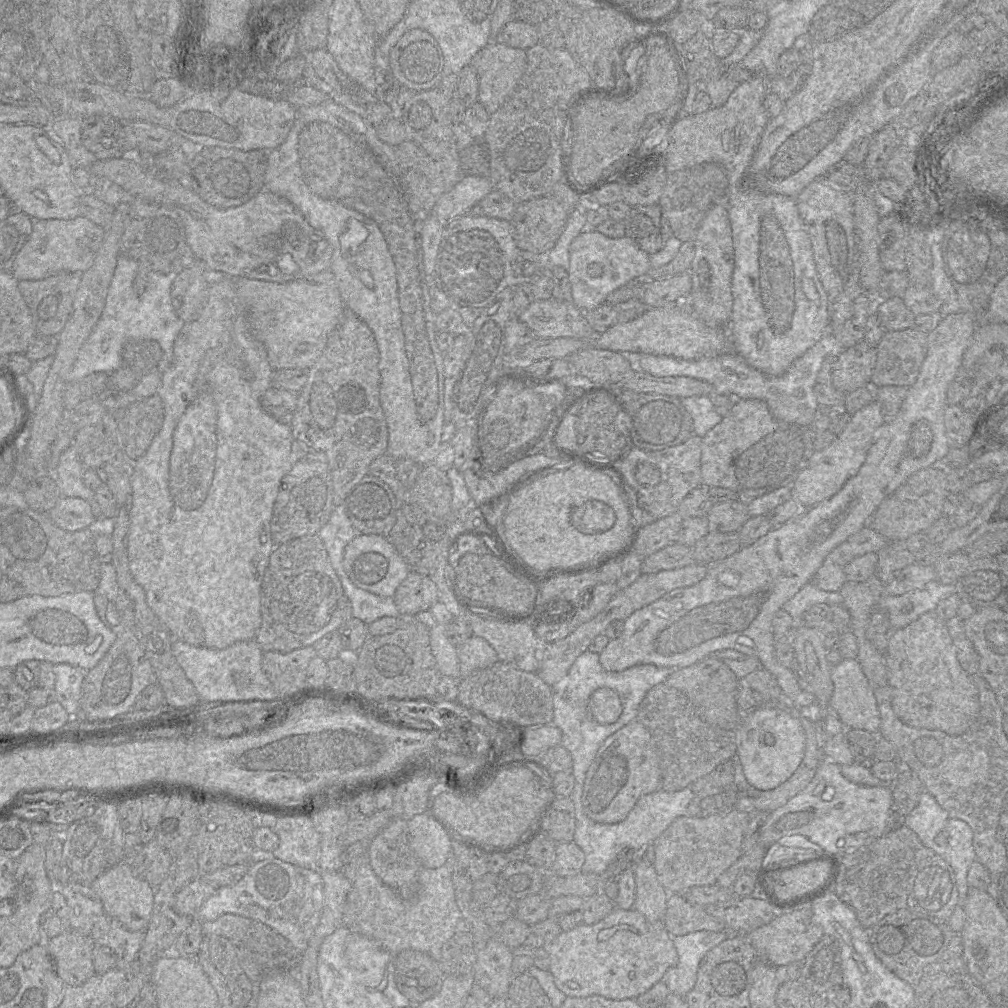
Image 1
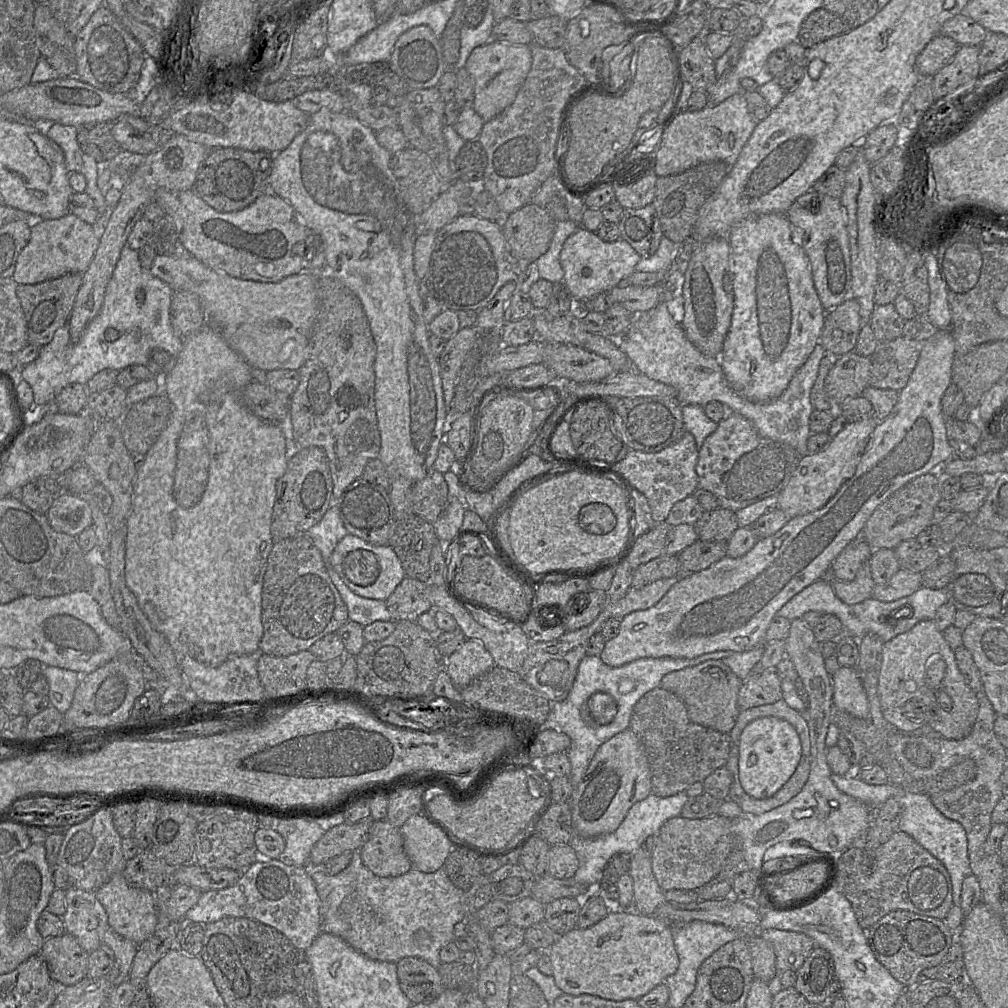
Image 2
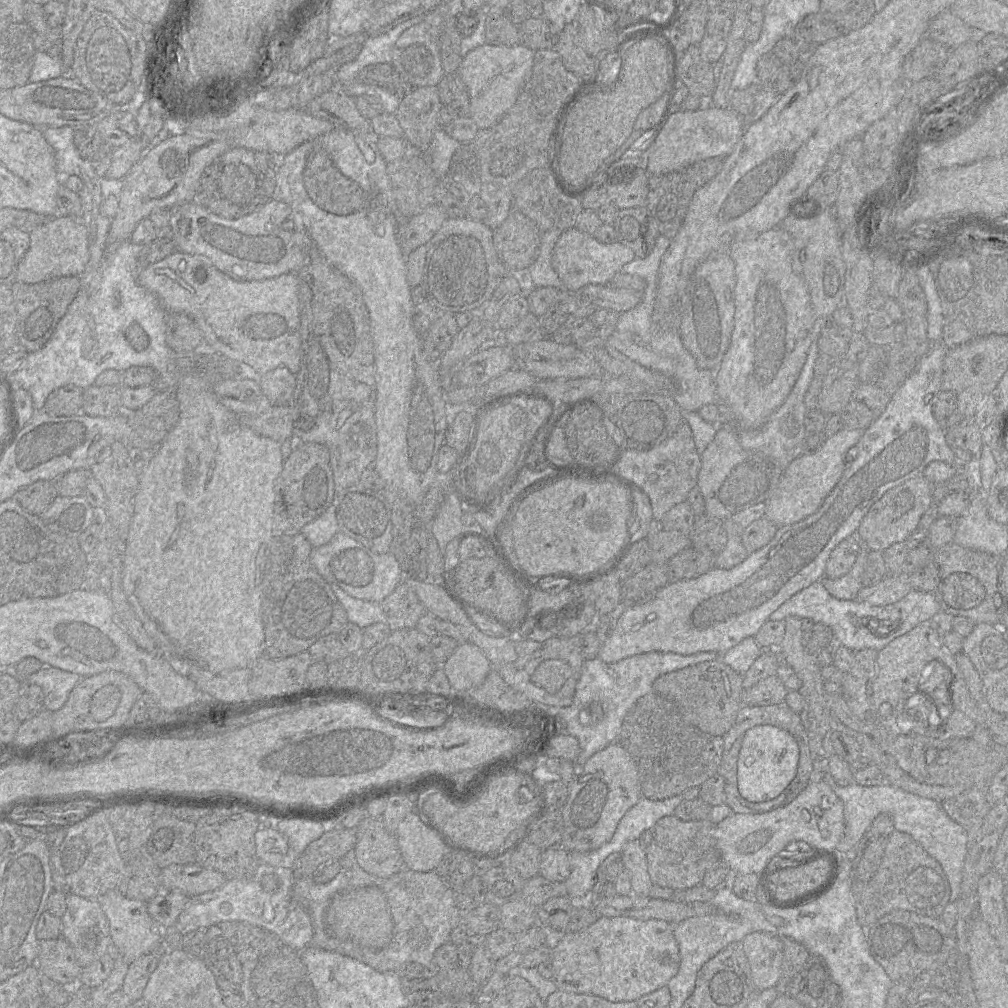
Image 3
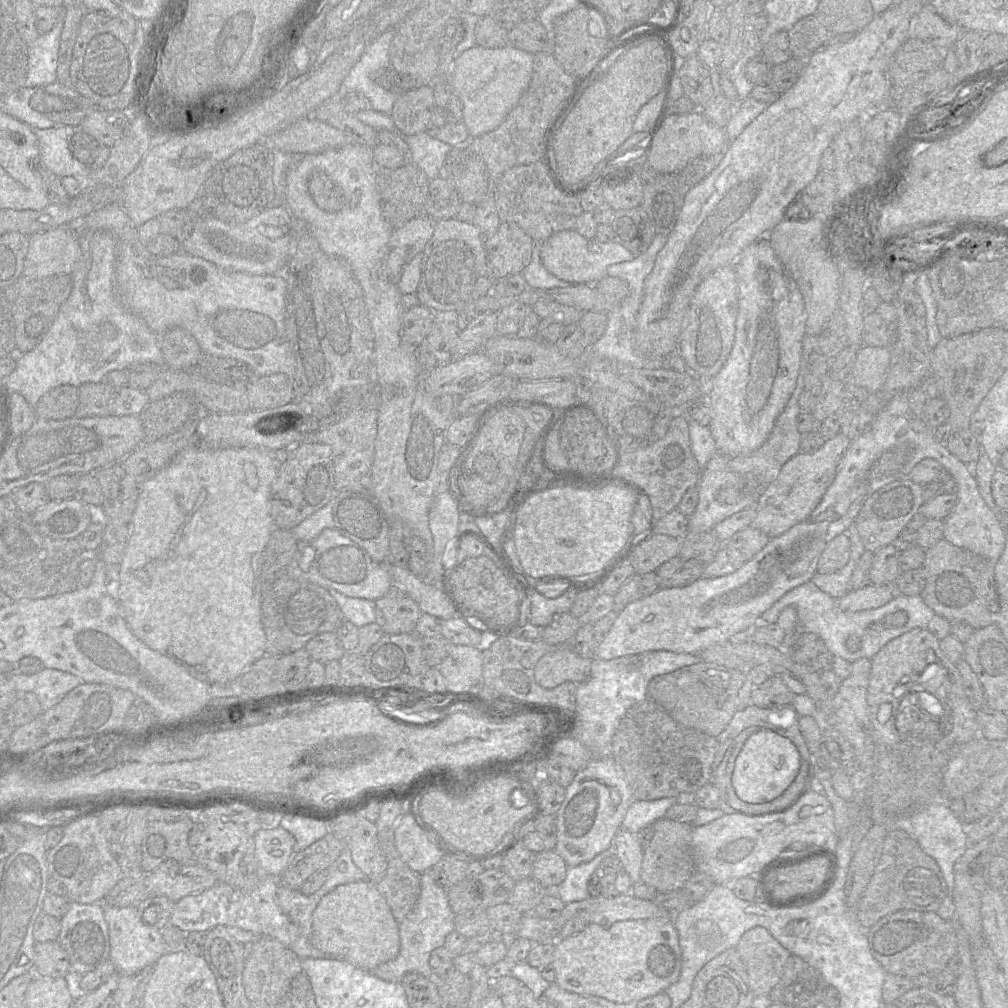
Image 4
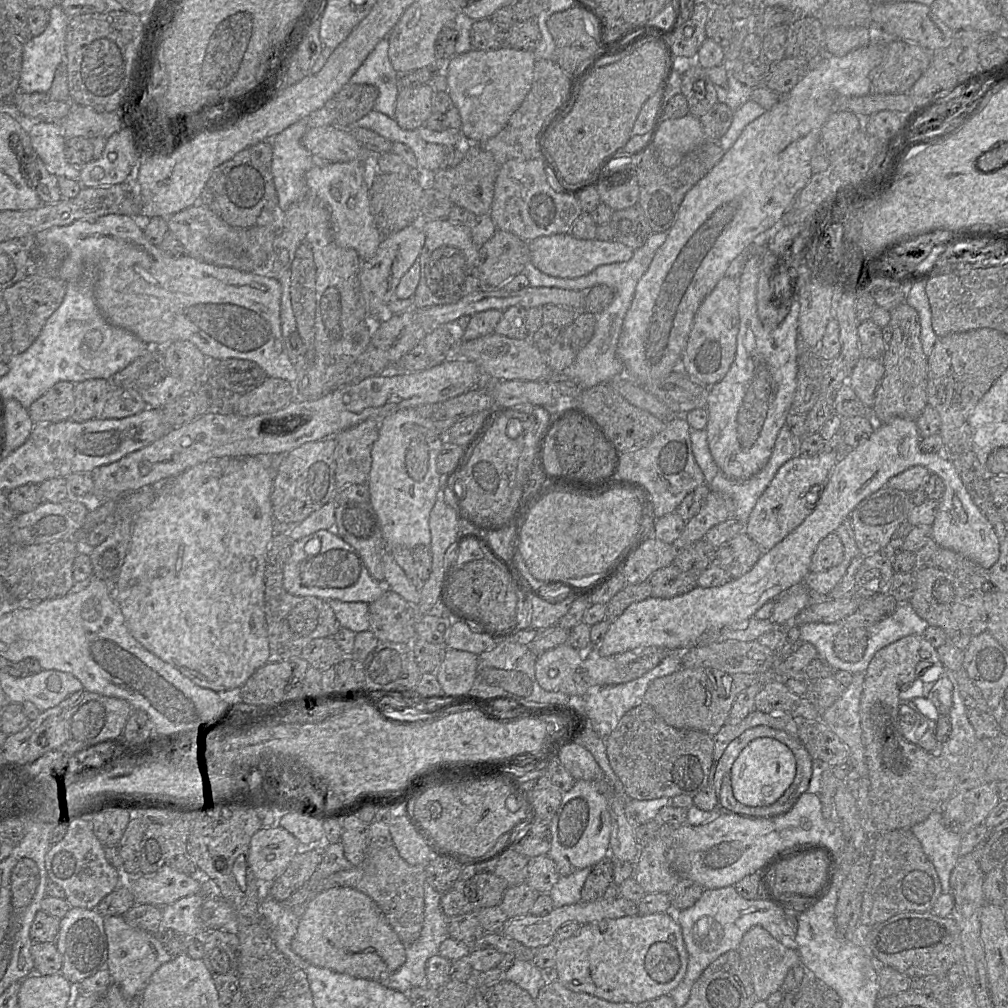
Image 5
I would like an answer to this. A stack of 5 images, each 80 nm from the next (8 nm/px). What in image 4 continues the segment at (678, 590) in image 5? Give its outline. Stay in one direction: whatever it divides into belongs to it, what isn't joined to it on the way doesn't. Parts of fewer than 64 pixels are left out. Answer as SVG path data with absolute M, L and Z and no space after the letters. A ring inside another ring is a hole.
M674 557L655 571L659 588L687 586L702 577L705 566L694 559Z

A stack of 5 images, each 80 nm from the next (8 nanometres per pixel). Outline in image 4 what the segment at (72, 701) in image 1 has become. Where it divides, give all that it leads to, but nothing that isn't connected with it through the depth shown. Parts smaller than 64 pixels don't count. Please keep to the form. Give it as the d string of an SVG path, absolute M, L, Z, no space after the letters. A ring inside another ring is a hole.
M42 668L33 674L12 671L7 675L19 694L34 692L37 695L42 712L57 705L68 692L85 683L71 673L52 668Z

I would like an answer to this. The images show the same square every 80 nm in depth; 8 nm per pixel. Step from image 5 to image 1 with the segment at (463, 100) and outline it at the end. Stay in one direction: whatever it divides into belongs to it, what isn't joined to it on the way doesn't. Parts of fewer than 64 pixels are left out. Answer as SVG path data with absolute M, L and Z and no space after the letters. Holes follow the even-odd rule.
M491 41L474 56L471 65L478 75L478 102L492 115L504 104L521 80L527 66L526 50Z

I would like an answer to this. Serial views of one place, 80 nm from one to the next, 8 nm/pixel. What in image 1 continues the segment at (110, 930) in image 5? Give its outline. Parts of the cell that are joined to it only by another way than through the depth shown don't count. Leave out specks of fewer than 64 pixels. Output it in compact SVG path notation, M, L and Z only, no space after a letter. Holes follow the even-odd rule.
M125 859L102 873L90 887L101 899L106 914L130 931L146 930L153 910L155 888L133 873L129 860Z

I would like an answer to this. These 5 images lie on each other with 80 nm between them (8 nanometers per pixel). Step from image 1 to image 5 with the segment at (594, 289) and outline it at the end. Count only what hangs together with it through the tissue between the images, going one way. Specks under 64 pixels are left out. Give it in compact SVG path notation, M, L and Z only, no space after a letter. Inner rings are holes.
M571 233L538 237L529 242L530 262L541 272L557 278L578 278L601 265L627 262L634 250L616 241L578 239Z

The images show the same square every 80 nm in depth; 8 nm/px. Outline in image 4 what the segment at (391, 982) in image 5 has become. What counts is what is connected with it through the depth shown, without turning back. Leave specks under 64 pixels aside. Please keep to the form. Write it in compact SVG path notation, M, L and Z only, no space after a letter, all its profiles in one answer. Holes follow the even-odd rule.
M429 872L421 873L421 890L414 908L399 922L400 951L397 957L378 965L371 972L389 982L400 982L407 972L418 972L433 977L429 959L431 952L444 945L446 936L455 930L454 918L447 889L438 885Z

